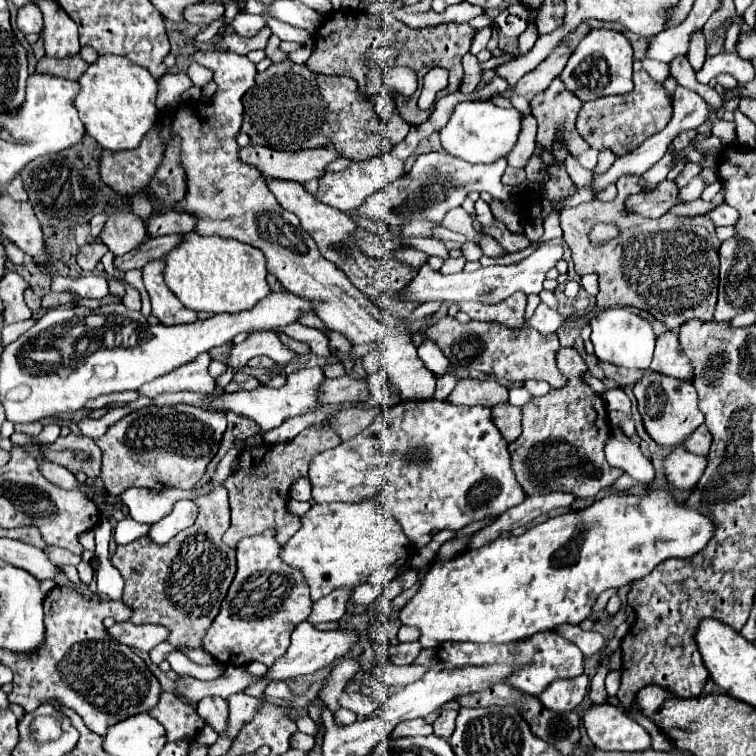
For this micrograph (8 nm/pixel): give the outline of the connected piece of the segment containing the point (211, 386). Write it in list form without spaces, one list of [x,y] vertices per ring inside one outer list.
[[[208,352],[198,354],[196,360],[144,384],[138,390],[138,394],[146,398],[156,398],[158,394],[164,394],[164,392],[184,392],[184,390],[212,394],[217,388],[208,372],[208,366],[210,366],[210,354]]]

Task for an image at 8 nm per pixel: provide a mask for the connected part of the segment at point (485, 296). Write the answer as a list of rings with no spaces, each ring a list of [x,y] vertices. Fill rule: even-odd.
[[[544,242],[538,246],[534,254],[524,258],[518,264],[510,266],[488,266],[480,268],[476,272],[458,272],[458,274],[440,274],[434,272],[428,264],[424,264],[418,272],[418,276],[398,294],[402,300],[408,302],[430,302],[430,300],[442,300],[442,302],[462,302],[462,300],[474,300],[474,302],[484,302],[484,304],[498,304],[500,300],[512,296],[514,292],[524,292],[524,294],[540,294],[542,292],[542,282],[546,278],[546,272],[556,266],[556,262],[562,258],[564,248],[558,244]]]

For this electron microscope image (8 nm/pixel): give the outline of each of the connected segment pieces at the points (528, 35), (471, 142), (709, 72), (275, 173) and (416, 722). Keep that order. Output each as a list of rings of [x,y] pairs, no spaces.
[[[528,24],[528,28],[526,28],[526,32],[518,38],[518,54],[528,54],[528,50],[532,50],[532,46],[534,46],[534,42],[538,40],[538,32],[534,30],[534,26],[532,24]]]
[[[470,100],[456,106],[450,122],[440,130],[442,146],[448,154],[468,162],[494,162],[504,158],[518,142],[524,114],[516,108],[500,108],[490,100]]]
[[[720,52],[718,56],[708,58],[704,68],[696,74],[696,78],[698,78],[698,82],[708,84],[712,78],[716,78],[722,72],[732,74],[738,80],[738,84],[748,84],[750,80],[754,80],[754,66],[748,64],[746,60],[738,58],[736,52],[734,54]]]
[[[248,144],[240,148],[238,158],[244,164],[254,166],[264,180],[280,178],[292,182],[306,182],[312,178],[320,178],[324,174],[324,168],[334,158],[338,158],[338,154],[330,146],[314,150],[298,150],[298,152],[280,152]]]
[[[414,718],[414,720],[404,720],[400,722],[394,732],[392,738],[400,738],[400,736],[428,736],[432,734],[432,726],[424,722],[424,718]]]

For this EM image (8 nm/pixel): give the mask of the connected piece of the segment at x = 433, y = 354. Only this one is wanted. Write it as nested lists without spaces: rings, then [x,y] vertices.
[[[426,340],[420,348],[418,348],[418,356],[420,360],[424,362],[424,366],[428,370],[432,370],[432,374],[436,374],[438,378],[444,376],[450,368],[450,362],[448,358],[442,354],[442,350],[432,342],[432,340]]]

